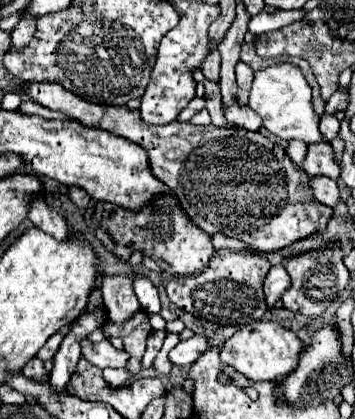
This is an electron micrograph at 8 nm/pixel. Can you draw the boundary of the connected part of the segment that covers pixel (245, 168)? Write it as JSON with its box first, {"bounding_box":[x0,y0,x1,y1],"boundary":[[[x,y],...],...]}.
{"bounding_box":[19,82,333,252],"boundary":[[[27,82],[19,86],[19,90],[25,92],[31,98],[31,102],[39,106],[57,110],[83,126],[107,130],[145,148],[155,178],[169,186],[169,190],[179,198],[179,204],[185,210],[185,214],[195,224],[199,224],[199,228],[203,228],[209,236],[213,236],[215,232],[225,232],[231,238],[243,240],[257,252],[277,252],[313,234],[323,234],[327,228],[327,220],[333,216],[333,208],[327,208],[317,198],[313,198],[309,176],[289,160],[289,156],[277,140],[271,140],[261,132],[247,132],[243,128],[195,126],[191,122],[179,120],[167,126],[151,126],[141,120],[139,110],[129,110],[127,106],[95,106],[93,102],[83,102],[83,98],[71,94],[69,90],[63,90],[63,86],[55,86],[53,82],[35,82],[35,86]]]}

